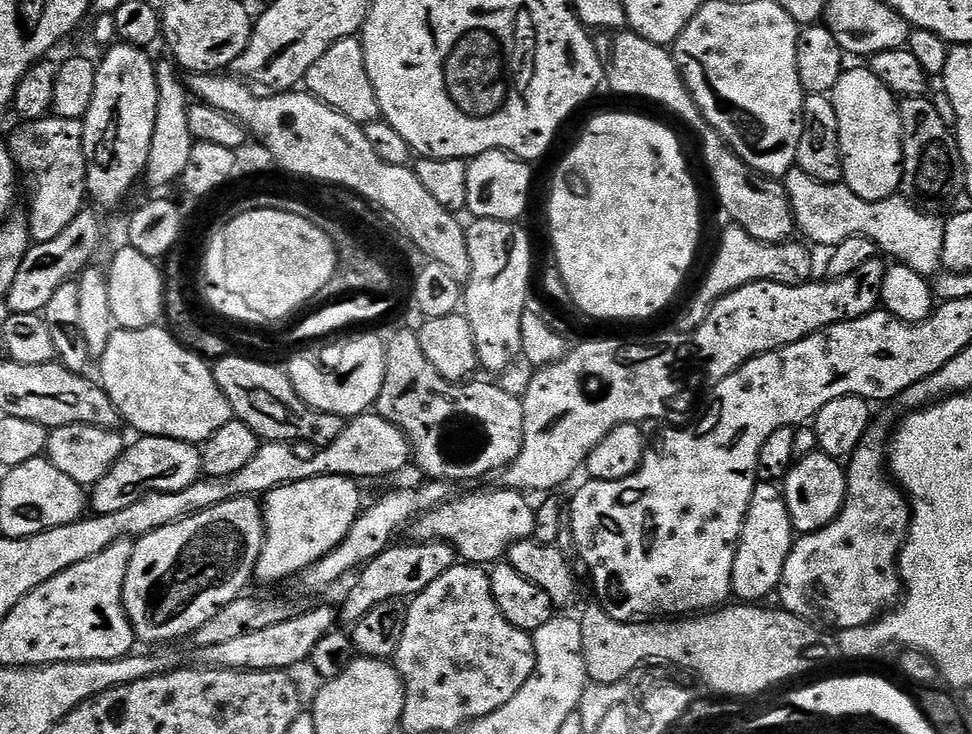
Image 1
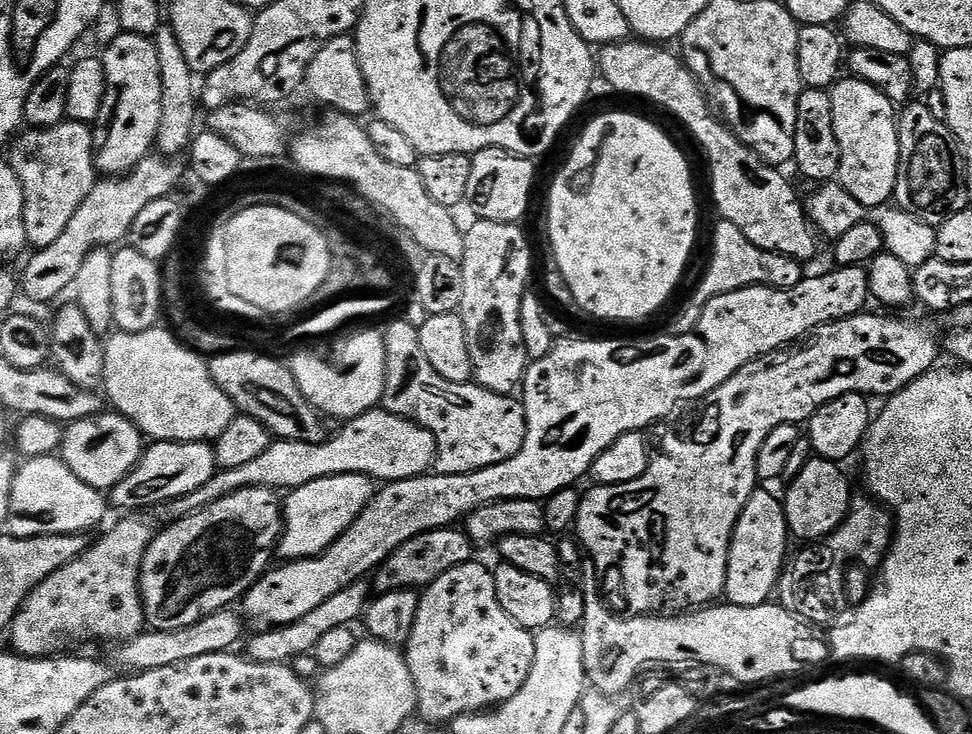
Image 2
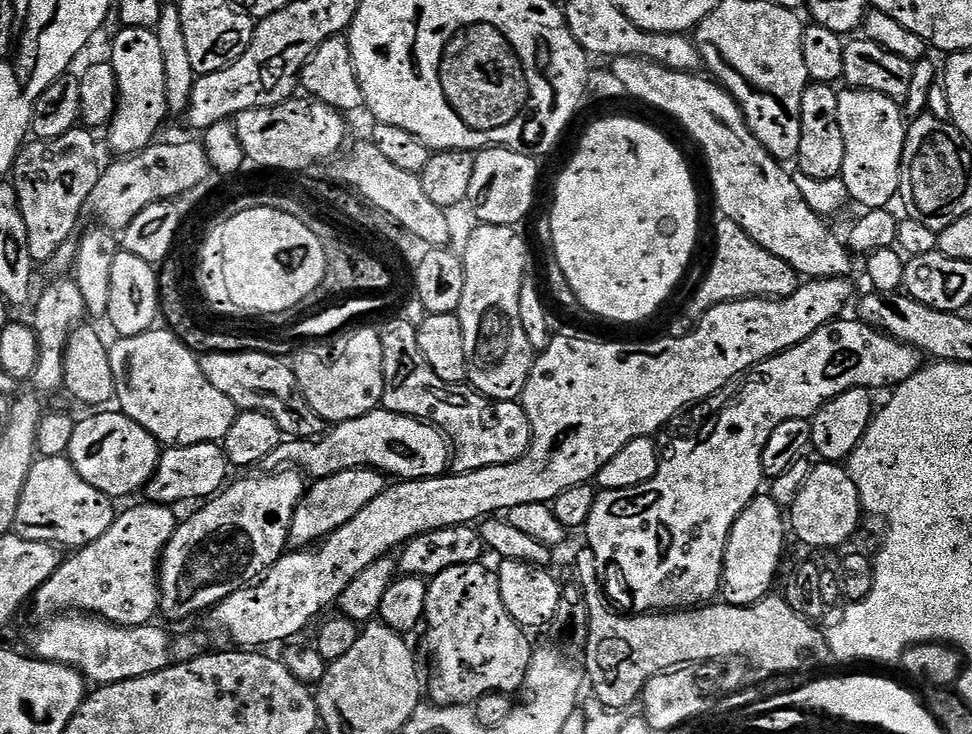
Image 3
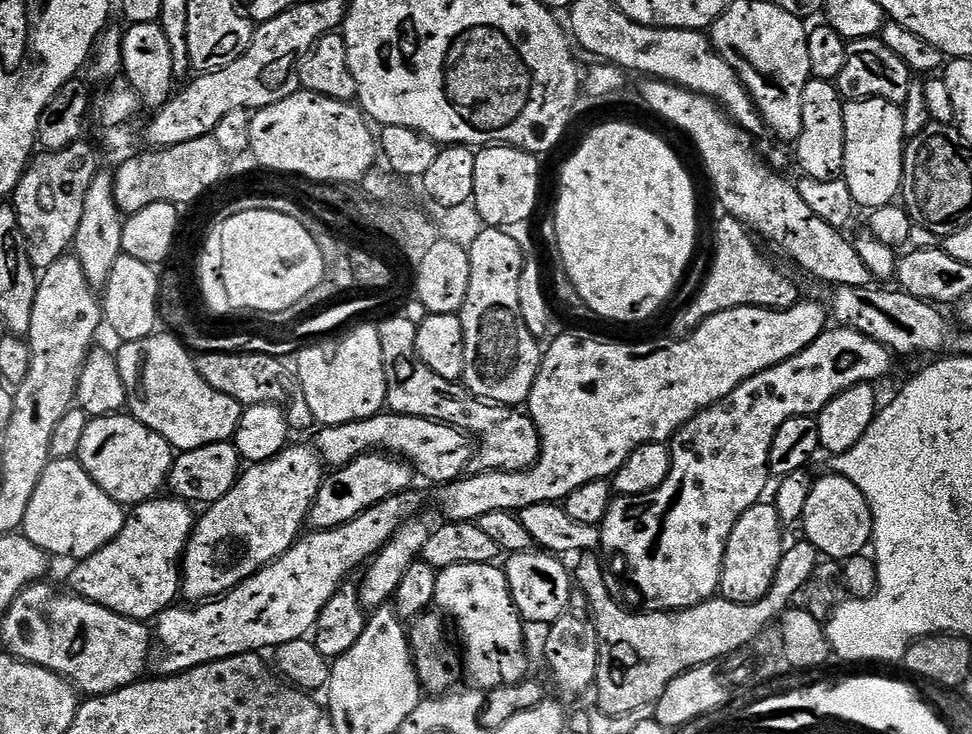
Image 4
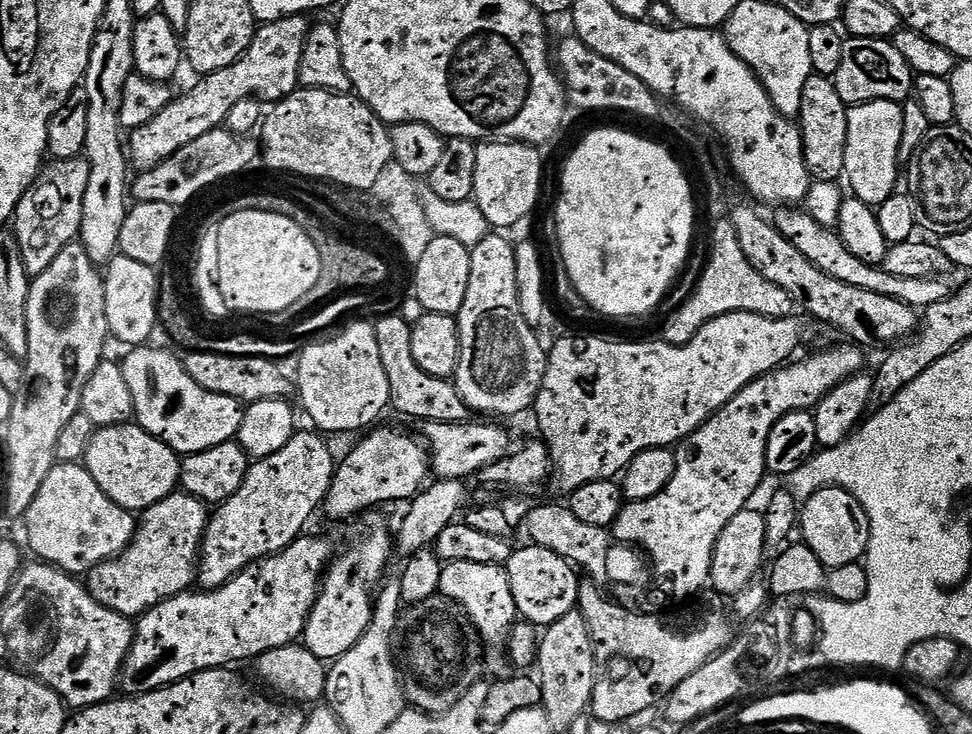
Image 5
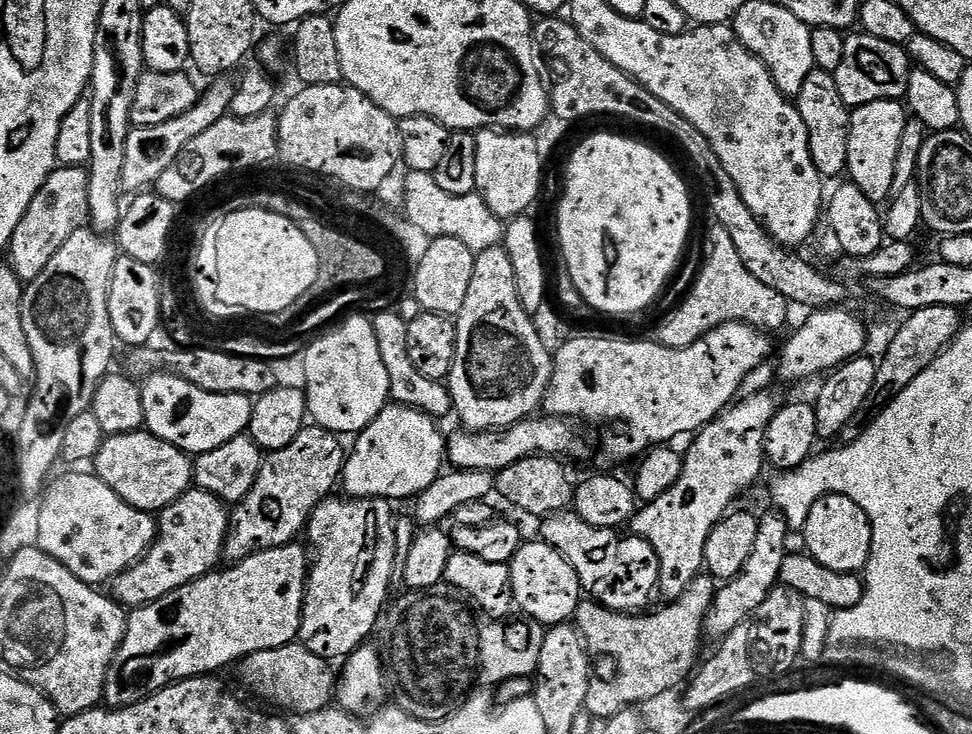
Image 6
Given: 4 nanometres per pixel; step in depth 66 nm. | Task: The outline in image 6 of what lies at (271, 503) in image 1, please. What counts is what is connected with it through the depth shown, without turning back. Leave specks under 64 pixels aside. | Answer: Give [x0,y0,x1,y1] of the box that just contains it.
[342,403,446,502]

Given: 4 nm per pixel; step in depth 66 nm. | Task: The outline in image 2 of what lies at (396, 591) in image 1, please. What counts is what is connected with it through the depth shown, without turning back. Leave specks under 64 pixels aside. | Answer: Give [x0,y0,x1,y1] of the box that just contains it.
[374,526,474,593]

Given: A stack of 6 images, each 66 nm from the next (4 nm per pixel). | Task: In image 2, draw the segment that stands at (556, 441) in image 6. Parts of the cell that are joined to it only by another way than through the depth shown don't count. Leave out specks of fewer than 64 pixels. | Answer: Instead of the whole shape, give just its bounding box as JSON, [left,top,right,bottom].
[154,406,436,522]

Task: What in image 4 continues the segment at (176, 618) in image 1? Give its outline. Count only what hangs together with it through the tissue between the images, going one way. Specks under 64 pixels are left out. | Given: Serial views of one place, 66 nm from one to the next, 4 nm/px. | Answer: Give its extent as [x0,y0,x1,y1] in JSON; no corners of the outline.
[180,446,325,602]

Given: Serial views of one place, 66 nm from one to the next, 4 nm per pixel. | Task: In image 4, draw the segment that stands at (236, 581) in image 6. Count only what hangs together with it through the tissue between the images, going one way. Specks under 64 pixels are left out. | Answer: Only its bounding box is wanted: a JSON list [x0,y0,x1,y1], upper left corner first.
[150,490,420,676]

